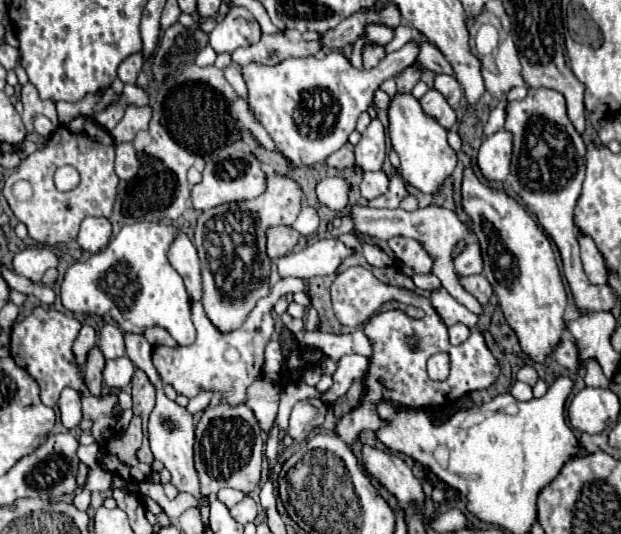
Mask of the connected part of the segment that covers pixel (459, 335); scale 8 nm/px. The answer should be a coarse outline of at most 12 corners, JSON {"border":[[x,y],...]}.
{"border":[[463,323],[449,327],[451,345],[463,343],[471,329]]}

